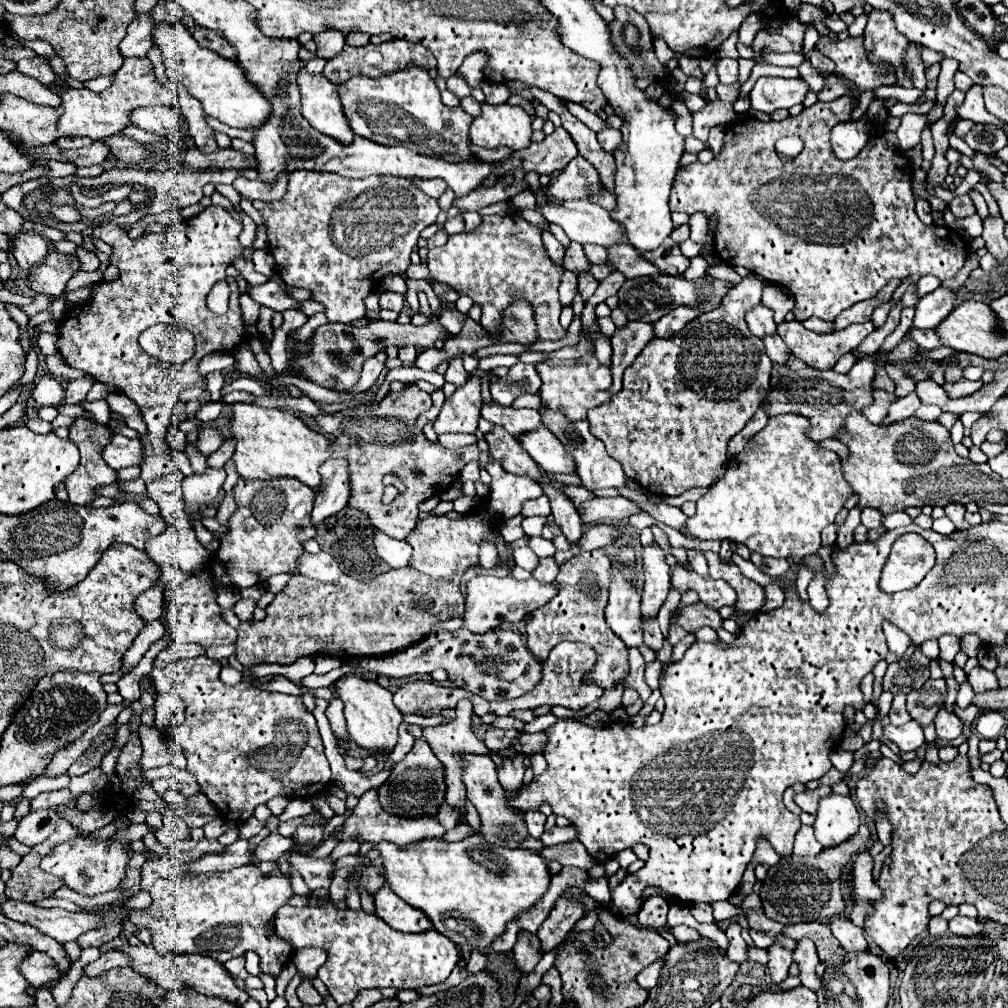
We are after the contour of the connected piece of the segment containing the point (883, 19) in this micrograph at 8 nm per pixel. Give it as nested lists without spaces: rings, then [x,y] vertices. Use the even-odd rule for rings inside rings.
[[[872,10],[862,36],[872,64],[888,66],[894,74],[900,66],[904,66],[904,48],[908,48],[908,38],[896,30],[888,12]]]

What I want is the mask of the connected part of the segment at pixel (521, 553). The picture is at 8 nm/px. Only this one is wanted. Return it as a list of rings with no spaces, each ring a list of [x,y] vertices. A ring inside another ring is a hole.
[[[527,546],[514,550],[513,560],[517,566],[532,573],[539,563],[538,556]]]

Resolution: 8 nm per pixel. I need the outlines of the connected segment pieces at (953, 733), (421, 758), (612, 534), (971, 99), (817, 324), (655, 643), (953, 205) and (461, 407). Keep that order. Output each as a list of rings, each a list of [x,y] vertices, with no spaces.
[[[942,708],[936,716],[936,734],[942,740],[954,740],[962,734],[962,720],[956,714],[950,714],[946,708]]]
[[[424,736],[416,738],[412,750],[406,754],[404,760],[400,760],[388,780],[378,788],[378,800],[384,812],[392,816],[406,816],[406,818],[420,818],[420,816],[436,816],[438,808],[444,804],[446,796],[446,784],[444,784],[444,766],[432,752],[430,744],[424,740]]]
[[[594,524],[582,534],[578,544],[582,546],[582,550],[596,550],[596,548],[612,544],[618,536],[620,536],[620,532],[614,526],[610,526],[610,524]]]
[[[978,84],[974,85],[967,93],[964,104],[958,108],[958,116],[972,120],[972,122],[986,122],[990,124],[990,120],[994,118],[990,112],[986,112],[982,87]]]
[[[808,318],[808,320],[804,320],[804,326],[806,326],[808,330],[818,332],[818,334],[830,334],[830,332],[834,332],[832,322],[824,322],[824,320],[820,320],[820,318]]]
[[[656,620],[642,624],[642,632],[644,632],[644,644],[646,644],[650,650],[660,652],[660,650],[662,650],[662,644],[664,644],[664,636],[662,636]]]
[[[968,194],[966,196],[956,196],[948,206],[950,206],[950,210],[956,218],[966,218],[966,216],[976,214],[976,206],[972,204],[972,198]]]
[[[472,376],[464,386],[456,388],[456,392],[444,402],[440,416],[434,422],[436,434],[444,432],[474,434],[478,430],[480,408],[482,408],[480,378]]]

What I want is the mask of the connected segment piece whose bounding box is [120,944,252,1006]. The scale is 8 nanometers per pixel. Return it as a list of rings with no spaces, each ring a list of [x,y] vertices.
[[[140,944],[140,946],[122,946],[120,950],[124,950],[126,954],[130,954],[132,958],[132,968],[140,974],[144,974],[146,978],[154,980],[158,986],[166,988],[166,990],[178,990],[182,988],[182,984],[188,984],[188,986],[194,986],[194,990],[198,990],[200,994],[208,996],[208,998],[220,998],[220,1000],[226,1000],[226,1002],[232,1002],[236,1006],[244,1006],[252,996],[244,990],[244,988],[238,988],[234,978],[230,976],[230,972],[224,968],[224,964],[208,958],[208,956],[196,956],[196,954],[166,954],[166,956],[160,956],[152,946],[146,946],[146,944]]]

